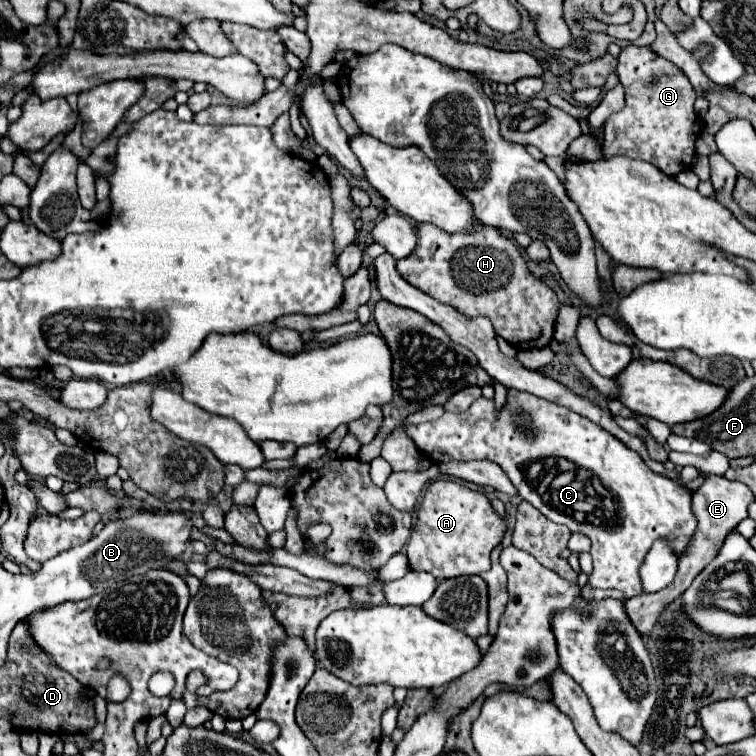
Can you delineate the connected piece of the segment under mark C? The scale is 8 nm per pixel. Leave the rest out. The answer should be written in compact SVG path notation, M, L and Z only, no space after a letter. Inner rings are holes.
M508 390L504 406L498 410L494 398L488 400L480 396L464 412L444 412L438 420L408 424L404 426L408 438L414 440L416 448L432 464L444 464L448 460L492 460L496 462L518 488L518 494L538 508L548 520L568 526L572 532L582 532L592 540L590 556L594 562L594 572L588 582L594 588L618 588L632 598L642 594L640 586L640 566L656 538L672 538L672 546L682 554L694 534L696 516L690 508L690 492L668 482L664 476L654 474L644 466L644 460L624 446L616 436L598 426L596 422L566 410L544 398L522 390ZM518 414L530 420L530 426L520 430Z

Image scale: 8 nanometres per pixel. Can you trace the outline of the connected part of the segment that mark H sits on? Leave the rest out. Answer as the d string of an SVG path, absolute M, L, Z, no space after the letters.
M482 222L472 224L470 232L448 234L432 224L416 226L418 244L408 258L396 260L400 276L412 286L430 294L438 302L454 306L466 316L486 316L496 334L518 350L544 348L552 342L554 320L558 314L556 294L536 280L518 250L518 246L500 236L496 228Z

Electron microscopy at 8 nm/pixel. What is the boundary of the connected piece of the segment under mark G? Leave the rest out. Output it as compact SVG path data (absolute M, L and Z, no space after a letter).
M629 45L618 56L618 78L626 90L626 106L604 122L604 156L622 154L642 158L668 176L690 170L694 160L694 142L702 134L702 122L694 112L696 92L688 76L650 46Z

